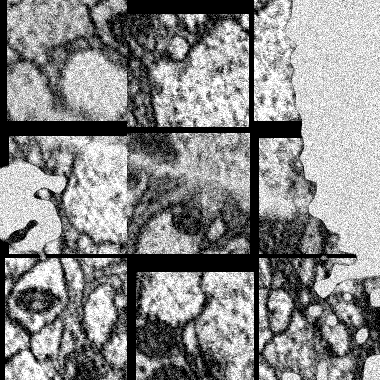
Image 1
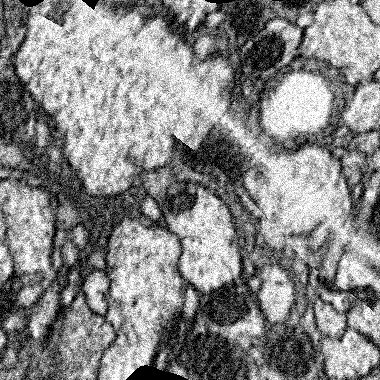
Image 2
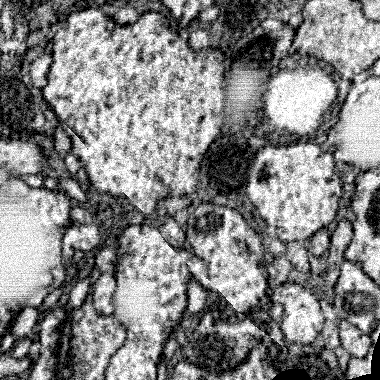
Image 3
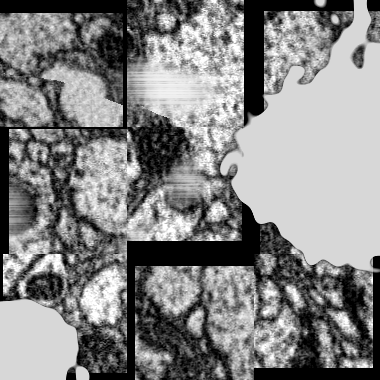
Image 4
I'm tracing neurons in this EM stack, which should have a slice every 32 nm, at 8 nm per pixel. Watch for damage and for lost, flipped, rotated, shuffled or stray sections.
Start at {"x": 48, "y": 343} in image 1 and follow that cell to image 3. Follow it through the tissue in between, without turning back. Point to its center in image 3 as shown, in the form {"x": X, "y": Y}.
{"x": 358, "y": 345}

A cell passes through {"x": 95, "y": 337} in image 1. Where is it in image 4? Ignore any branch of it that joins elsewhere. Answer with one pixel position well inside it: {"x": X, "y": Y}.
{"x": 100, "y": 302}

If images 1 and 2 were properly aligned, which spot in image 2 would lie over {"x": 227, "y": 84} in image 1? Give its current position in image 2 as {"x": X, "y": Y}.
{"x": 145, "y": 76}

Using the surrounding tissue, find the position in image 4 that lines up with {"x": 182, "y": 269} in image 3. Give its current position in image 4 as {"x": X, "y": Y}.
{"x": 208, "y": 297}

